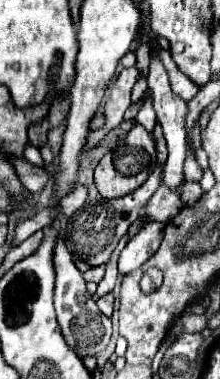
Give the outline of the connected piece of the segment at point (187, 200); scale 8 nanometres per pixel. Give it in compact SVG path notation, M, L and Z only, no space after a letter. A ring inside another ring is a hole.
M195 182L192 187L187 187L187 195L181 195L181 202L183 206L192 206L202 196L202 188L200 184Z

